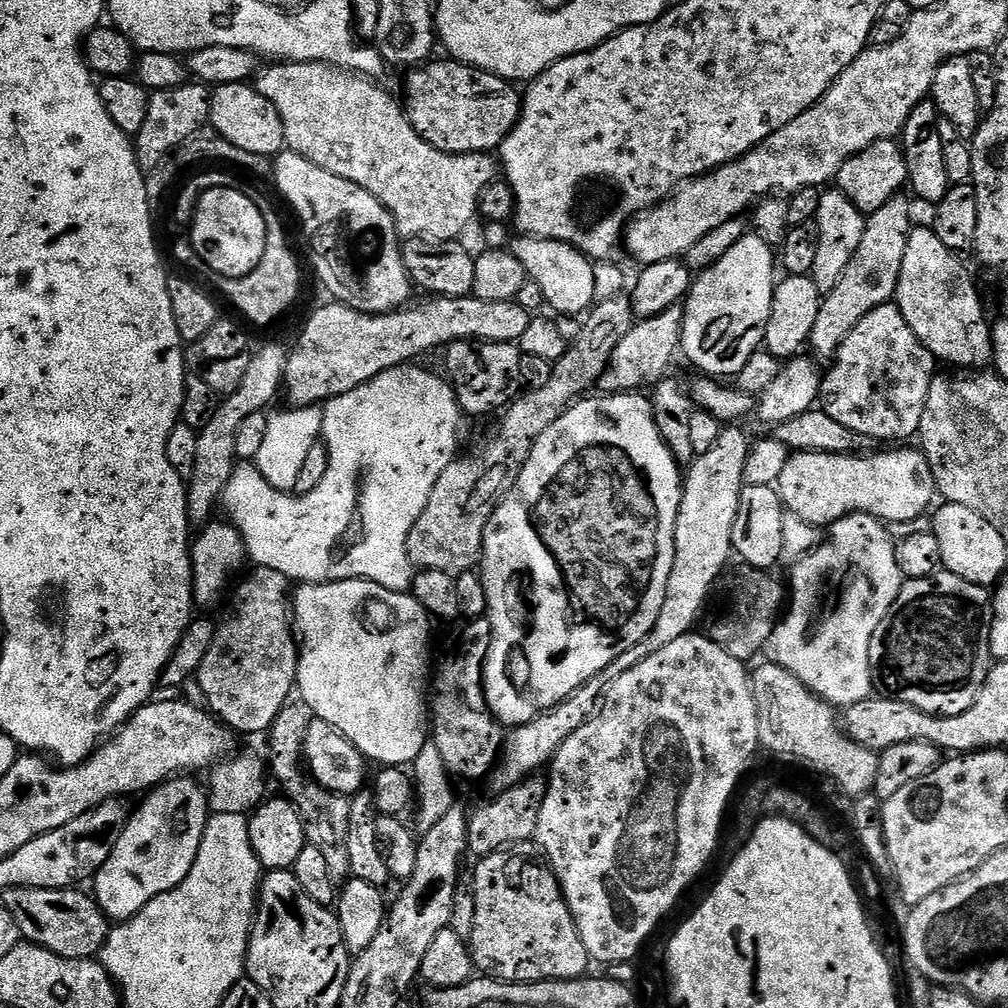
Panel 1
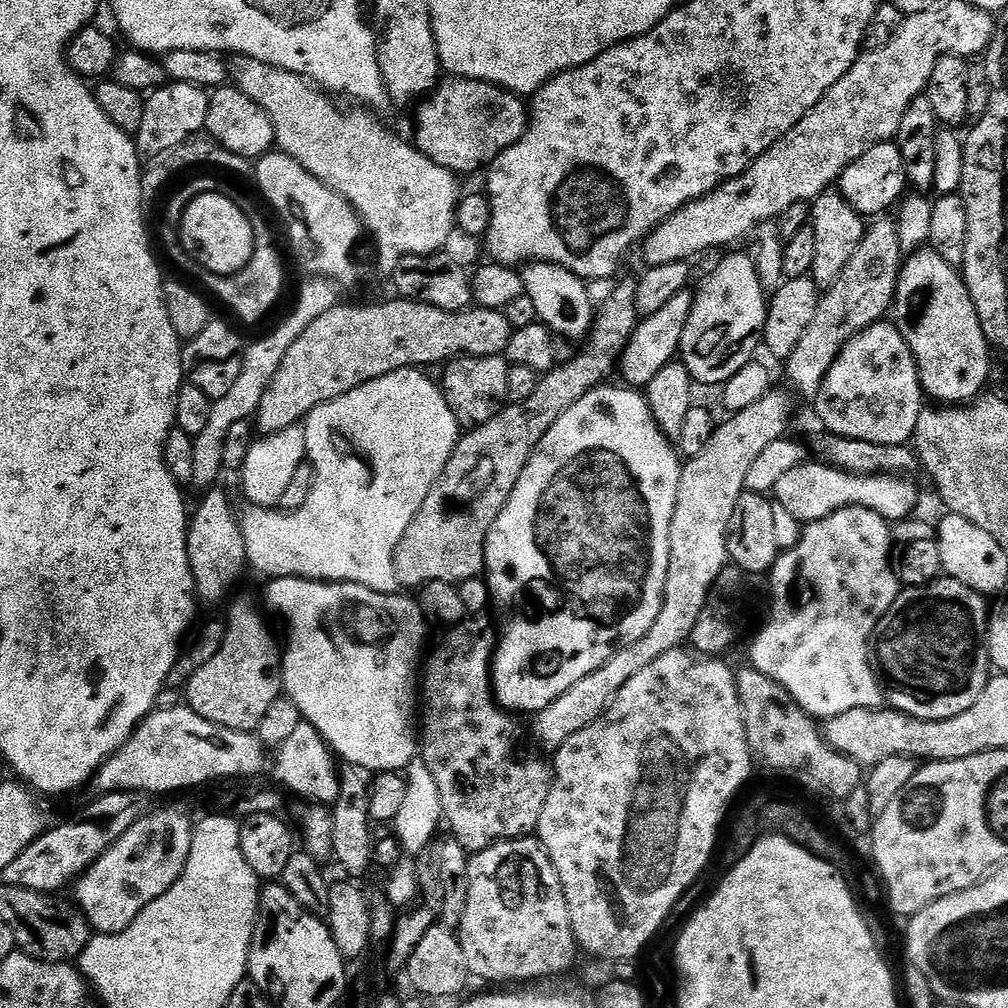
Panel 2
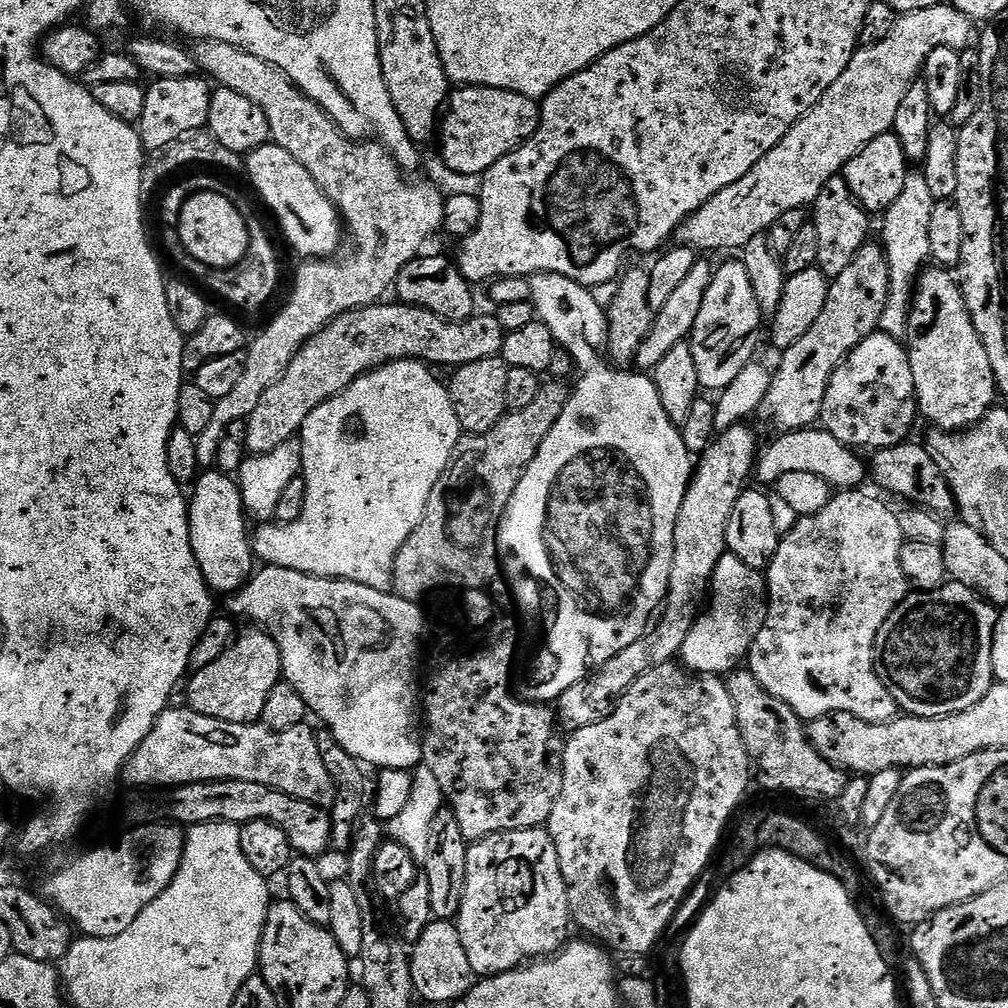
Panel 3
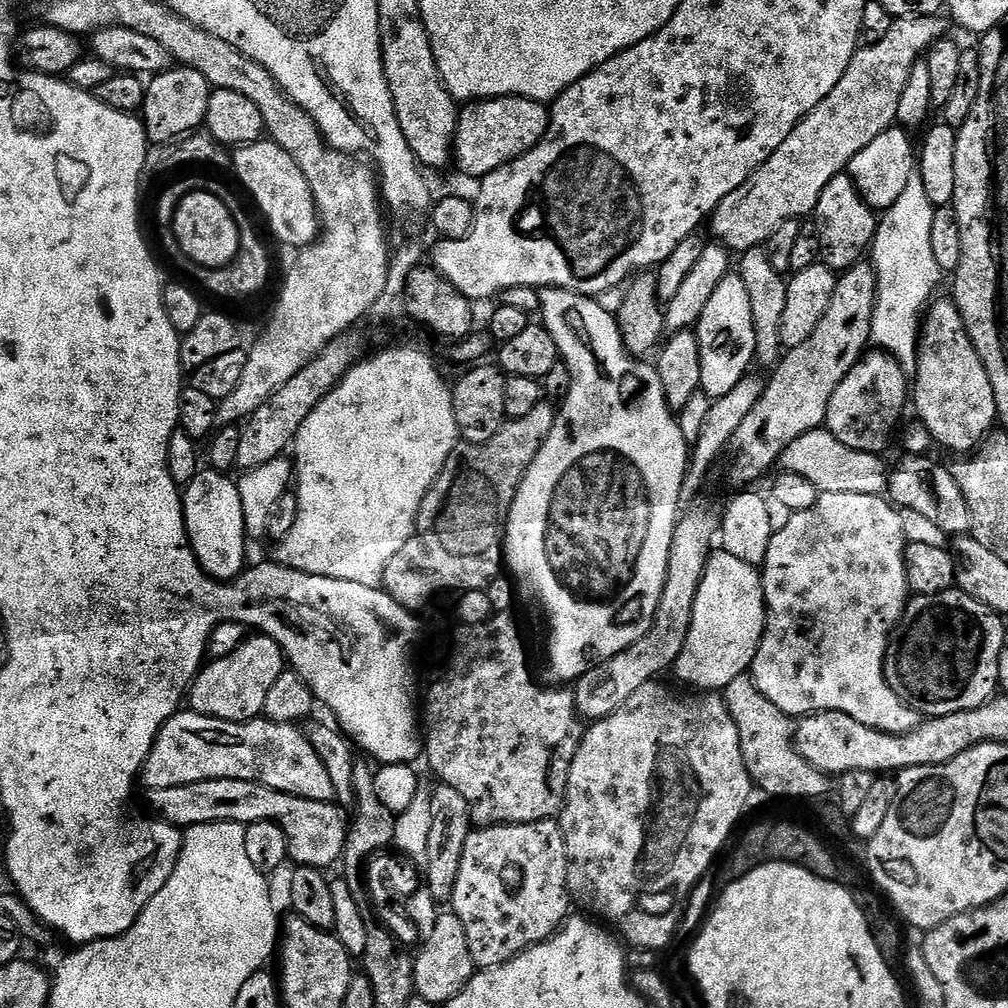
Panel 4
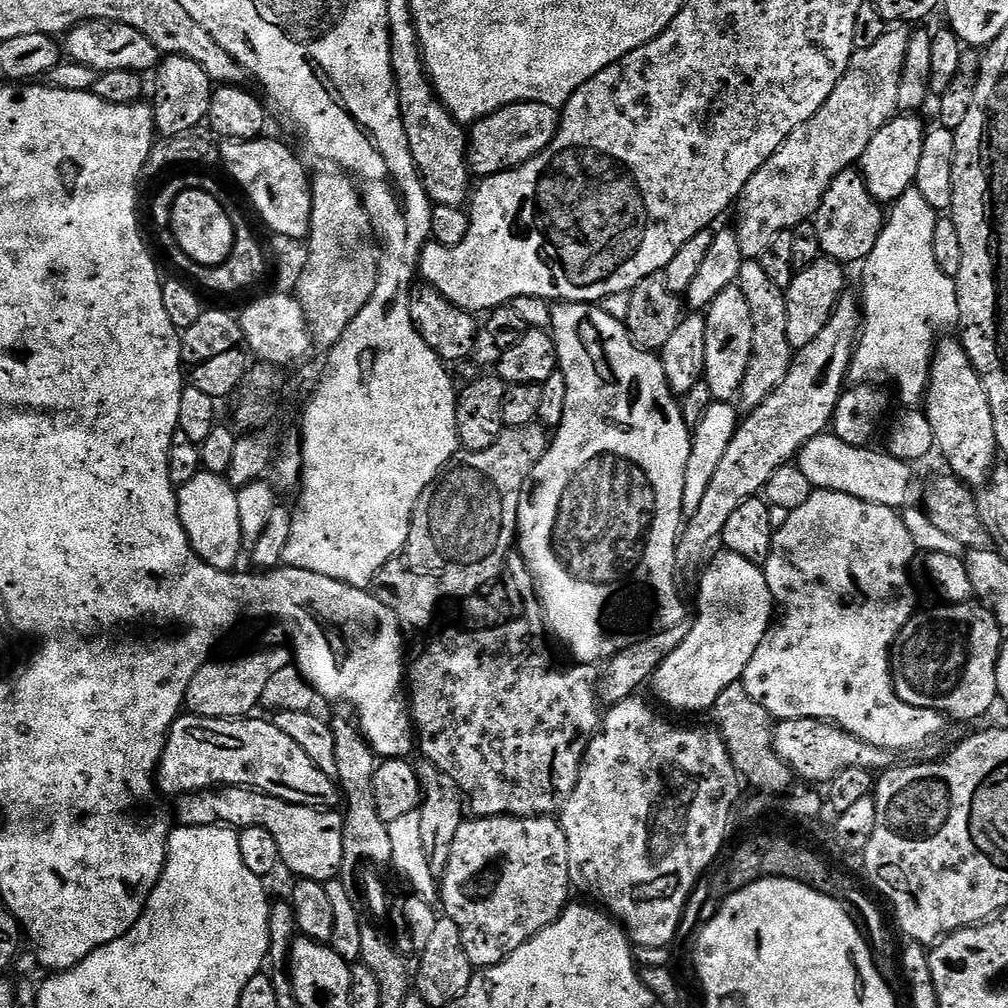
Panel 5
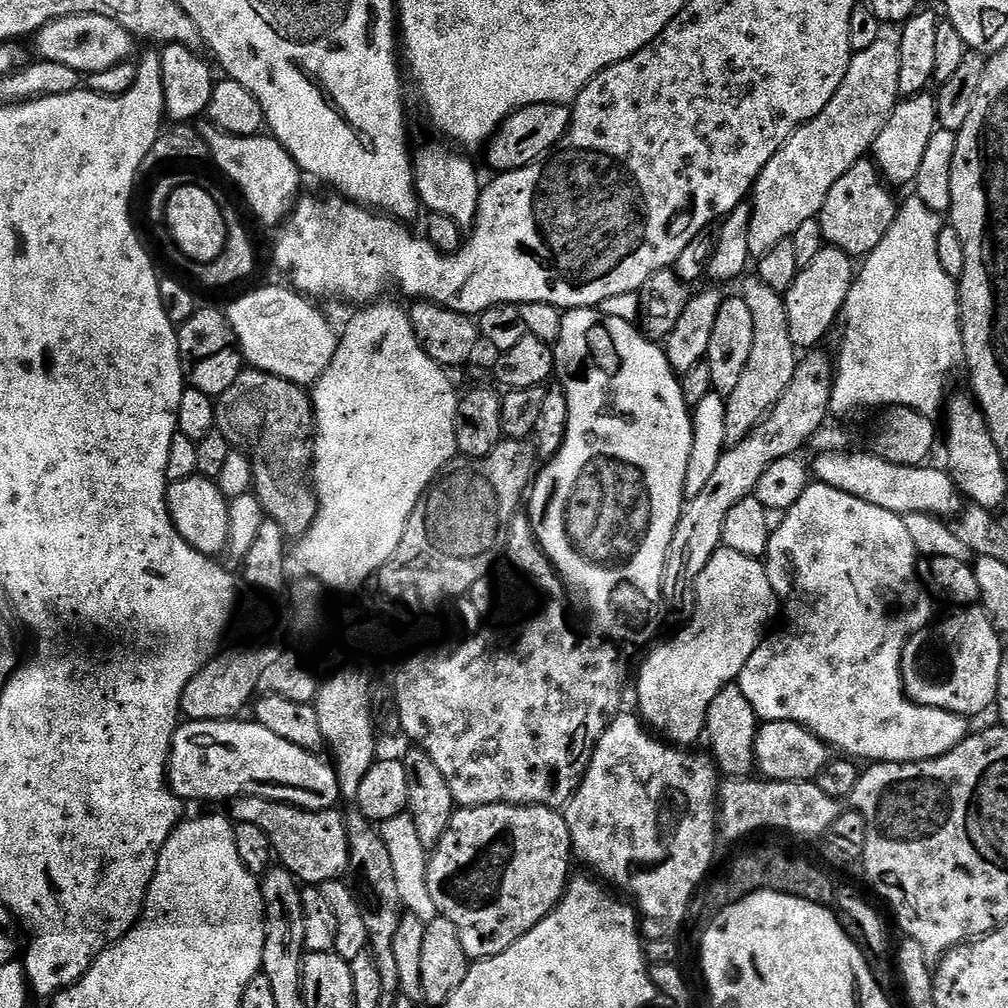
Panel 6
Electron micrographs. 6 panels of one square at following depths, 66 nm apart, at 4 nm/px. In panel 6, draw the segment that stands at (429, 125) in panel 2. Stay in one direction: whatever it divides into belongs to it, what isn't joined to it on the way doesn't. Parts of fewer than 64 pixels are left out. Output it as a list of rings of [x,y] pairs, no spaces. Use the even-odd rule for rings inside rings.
[[[535,104],[519,108],[513,116],[508,116],[486,145],[488,164],[493,173],[513,172],[519,168],[529,168],[541,158],[547,157],[568,133],[572,121],[572,109],[566,104]]]

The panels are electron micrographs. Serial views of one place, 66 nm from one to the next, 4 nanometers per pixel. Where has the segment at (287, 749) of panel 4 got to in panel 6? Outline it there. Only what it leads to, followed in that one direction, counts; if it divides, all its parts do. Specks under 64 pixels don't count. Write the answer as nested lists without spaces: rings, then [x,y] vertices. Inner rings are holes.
[[[233,718],[231,720],[188,720],[181,723],[177,727],[174,738],[172,739],[172,752],[168,756],[168,787],[172,793],[179,796],[181,801],[188,800],[225,800],[231,802],[237,796],[261,796],[262,798],[270,798],[277,800],[283,804],[295,804],[298,808],[310,808],[313,812],[322,812],[333,807],[335,800],[341,799],[340,787],[338,786],[338,778],[336,777],[335,767],[331,763],[320,761],[321,757],[315,752],[308,752],[302,746],[294,746],[294,742],[290,742],[284,736],[272,733],[271,730],[266,730],[266,726],[249,722],[247,724],[244,718]]]

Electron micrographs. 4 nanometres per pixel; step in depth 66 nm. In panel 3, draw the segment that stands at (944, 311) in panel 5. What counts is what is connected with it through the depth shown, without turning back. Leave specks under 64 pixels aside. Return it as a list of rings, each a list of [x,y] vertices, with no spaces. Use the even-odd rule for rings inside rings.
[[[909,171],[906,186],[894,206],[882,213],[884,220],[884,237],[882,243],[884,253],[890,262],[890,294],[886,302],[886,310],[880,319],[879,331],[897,338],[903,337],[908,331],[908,309],[912,306],[912,289],[916,280],[924,271],[930,260],[930,210],[934,210],[936,199],[926,187],[923,171]]]

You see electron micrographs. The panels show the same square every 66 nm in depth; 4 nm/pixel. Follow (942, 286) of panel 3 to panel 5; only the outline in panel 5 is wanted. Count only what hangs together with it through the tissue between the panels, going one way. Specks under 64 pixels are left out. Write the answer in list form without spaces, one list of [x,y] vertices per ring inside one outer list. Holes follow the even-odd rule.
[[[956,338],[947,339],[941,339],[932,353],[932,369],[928,375],[922,411],[933,430],[935,447],[948,463],[947,471],[957,480],[980,488],[989,481],[998,464],[994,414],[990,414],[986,386],[982,386],[982,378],[978,370],[974,370],[963,344]]]

